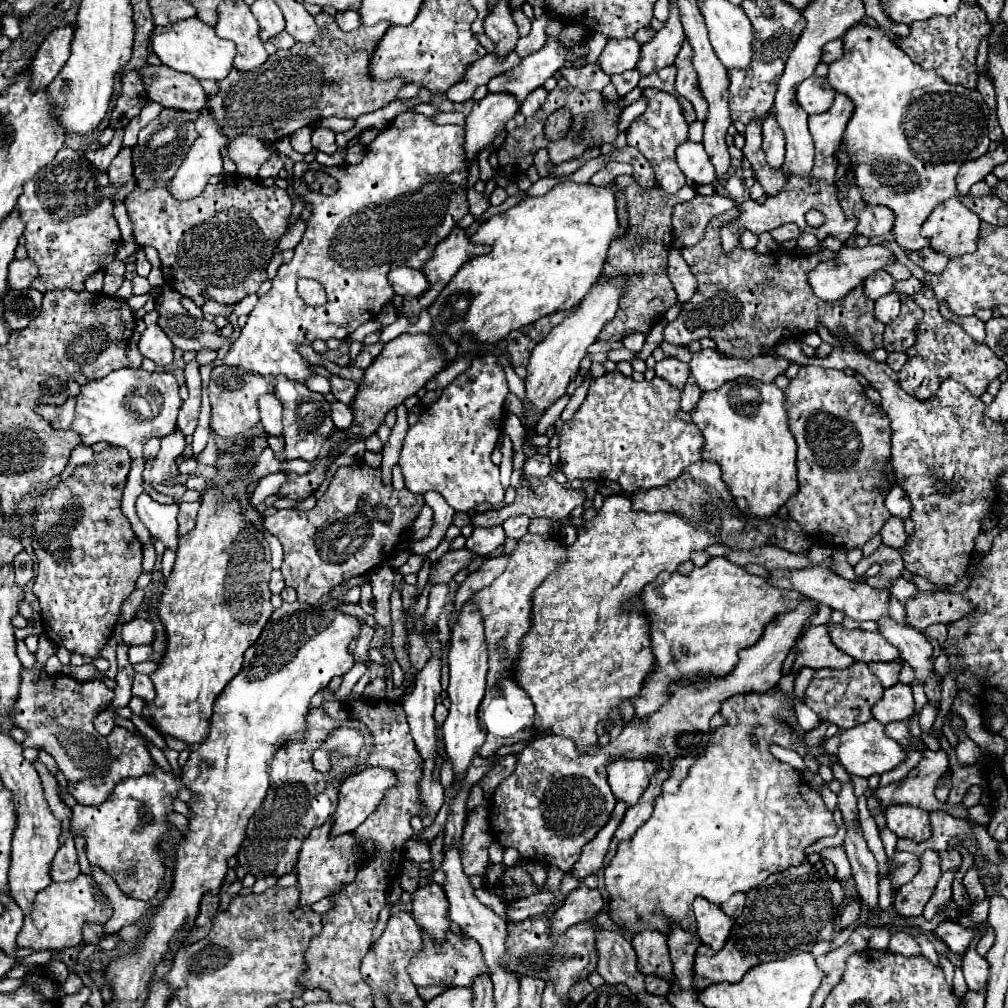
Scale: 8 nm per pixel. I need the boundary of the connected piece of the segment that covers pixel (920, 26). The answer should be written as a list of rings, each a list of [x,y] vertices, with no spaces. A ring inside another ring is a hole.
[[[960,2],[960,8],[952,16],[934,16],[924,22],[914,22],[908,36],[898,36],[898,46],[922,68],[936,70],[936,74],[948,84],[960,84],[976,90],[978,68],[976,54],[980,40],[992,32],[992,24],[986,12],[976,2]]]

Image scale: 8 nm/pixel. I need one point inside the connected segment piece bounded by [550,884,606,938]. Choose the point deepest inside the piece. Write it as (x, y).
(581, 904)

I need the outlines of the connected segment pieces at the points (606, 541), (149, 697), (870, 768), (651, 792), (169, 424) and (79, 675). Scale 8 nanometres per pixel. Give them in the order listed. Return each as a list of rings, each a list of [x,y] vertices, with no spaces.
[[[608,496],[604,500],[604,506],[598,512],[598,516],[594,520],[584,522],[582,528],[578,528],[576,542],[570,544],[570,546],[566,546],[568,552],[566,552],[564,566],[560,566],[558,570],[554,570],[552,574],[548,574],[548,578],[532,592],[532,628],[524,634],[524,640],[520,642],[520,654],[518,654],[518,660],[516,660],[516,666],[514,666],[514,676],[516,676],[518,686],[524,688],[524,692],[532,698],[532,702],[536,706],[536,722],[534,722],[534,728],[538,732],[552,732],[556,736],[570,738],[576,744],[576,748],[580,750],[580,754],[588,752],[588,748],[598,742],[598,734],[594,732],[596,724],[600,720],[604,720],[606,728],[610,728],[610,718],[608,718],[610,710],[612,708],[620,708],[620,702],[624,702],[624,700],[634,700],[638,696],[638,692],[640,692],[640,686],[642,686],[644,678],[652,672],[652,666],[654,666],[654,656],[652,656],[652,650],[650,650],[650,636],[648,636],[646,616],[640,612],[640,608],[634,608],[630,612],[624,612],[622,610],[622,604],[624,602],[638,604],[638,594],[642,592],[642,588],[648,582],[652,582],[662,570],[676,572],[678,564],[682,564],[684,560],[688,560],[692,552],[704,550],[710,544],[718,544],[716,536],[708,534],[704,528],[696,528],[690,522],[684,522],[684,518],[678,518],[674,514],[644,514],[644,512],[634,512],[632,510],[632,502],[630,502],[628,496]]]
[[[136,674],[134,686],[132,686],[132,694],[140,696],[146,702],[154,700],[154,686],[152,686],[152,682],[150,682],[150,678],[146,674]]]
[[[868,720],[866,724],[854,726],[850,730],[842,730],[836,756],[848,774],[860,776],[860,778],[870,778],[872,774],[882,774],[882,772],[896,768],[900,762],[904,762],[906,752],[900,750],[898,742],[888,740],[888,736],[884,734],[884,724],[880,724],[876,720]]]
[[[660,770],[660,772],[650,776],[650,784],[644,790],[644,794],[640,796],[640,802],[626,810],[626,816],[624,816],[624,820],[620,822],[620,826],[618,826],[618,830],[614,834],[614,838],[618,842],[632,838],[632,834],[648,820],[648,816],[652,814],[652,808],[654,808],[654,800],[662,792],[660,786],[668,776],[670,776],[670,770]]]
[[[116,370],[100,380],[88,380],[84,386],[80,386],[80,394],[76,396],[76,408],[74,408],[74,420],[70,430],[76,432],[82,438],[84,446],[92,446],[96,442],[108,442],[114,446],[122,446],[132,456],[132,472],[126,480],[126,488],[122,494],[122,514],[132,524],[132,530],[136,538],[146,546],[152,536],[148,534],[146,526],[136,516],[134,502],[138,494],[142,492],[142,470],[144,460],[142,446],[152,436],[166,436],[176,428],[176,416],[178,408],[182,406],[176,378],[170,372],[144,372],[138,370]]]
[[[68,664],[68,666],[64,666],[64,670],[62,670],[64,674],[68,674],[68,676],[72,676],[72,678],[76,678],[76,680],[90,680],[90,678],[104,678],[104,674],[94,666],[94,664],[84,664],[84,666],[72,666],[72,664]]]

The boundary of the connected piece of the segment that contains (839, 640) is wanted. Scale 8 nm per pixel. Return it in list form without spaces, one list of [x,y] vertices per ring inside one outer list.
[[[836,624],[830,630],[830,638],[836,648],[850,654],[856,662],[894,662],[900,652],[888,644],[878,632],[864,632],[864,630],[848,630]]]

